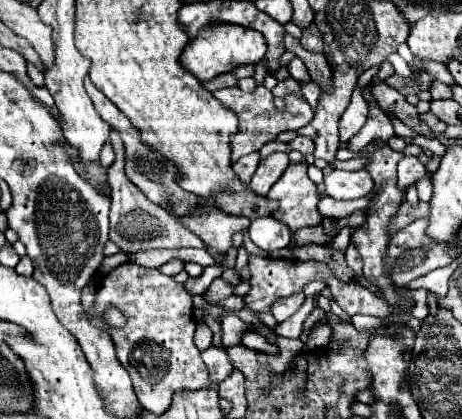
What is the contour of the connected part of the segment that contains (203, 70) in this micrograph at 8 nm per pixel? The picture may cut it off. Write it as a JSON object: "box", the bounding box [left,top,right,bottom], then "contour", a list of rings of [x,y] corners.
{"box":[180,23,266,83],"contour":[[[210,23],[200,31],[198,37],[194,37],[188,47],[184,49],[180,61],[182,65],[202,83],[210,81],[222,73],[232,71],[234,67],[248,65],[248,63],[258,63],[266,55],[266,41],[262,39],[262,33],[254,29],[246,29],[240,25],[226,25],[226,23]]]}

